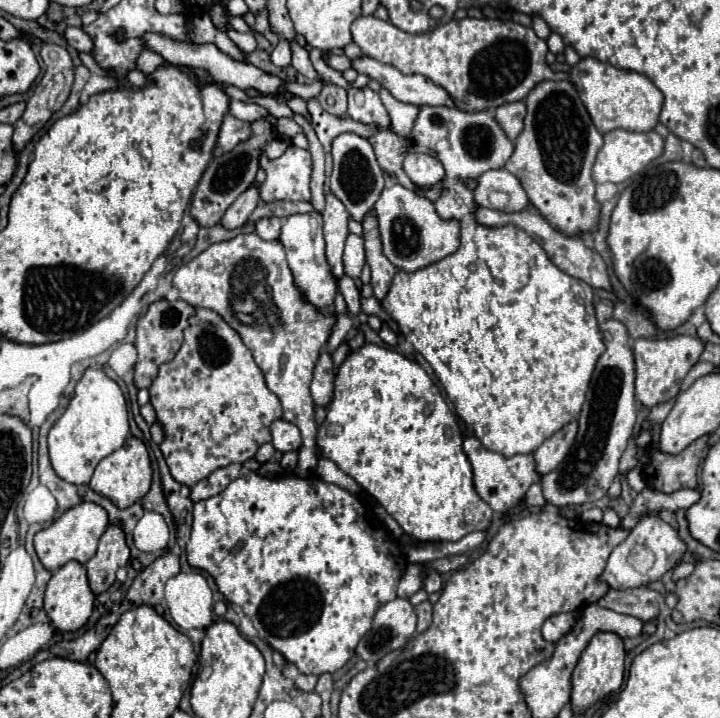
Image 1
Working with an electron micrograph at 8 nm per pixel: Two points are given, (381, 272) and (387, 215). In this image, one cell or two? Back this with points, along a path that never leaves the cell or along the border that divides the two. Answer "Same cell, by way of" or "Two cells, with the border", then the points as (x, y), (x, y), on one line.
Two cells, with the border (374, 210), (382, 252), (399, 270)

